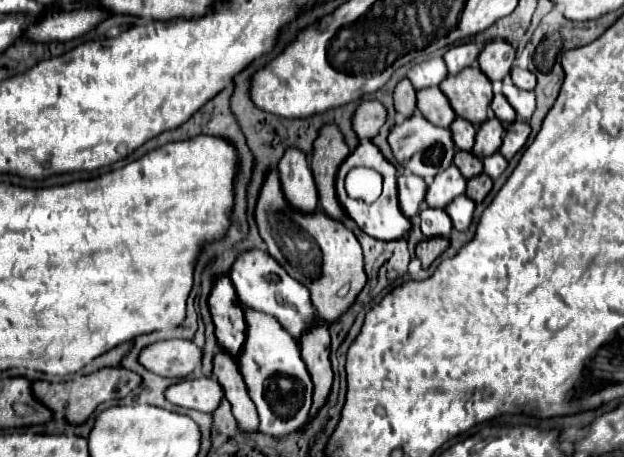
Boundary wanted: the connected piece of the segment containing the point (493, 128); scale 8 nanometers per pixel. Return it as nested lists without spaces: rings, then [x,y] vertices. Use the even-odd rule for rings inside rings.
[[[491,116],[489,120],[485,120],[475,136],[475,146],[473,146],[473,154],[479,156],[479,158],[485,158],[485,156],[491,156],[493,152],[499,150],[501,146],[501,140],[503,140],[503,126],[501,122]]]

